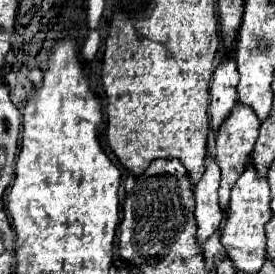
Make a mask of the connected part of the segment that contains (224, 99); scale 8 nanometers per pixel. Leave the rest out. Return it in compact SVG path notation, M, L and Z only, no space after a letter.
M223 59L223 63L217 67L209 93L211 93L209 105L211 129L217 133L237 103L237 67L233 59Z

